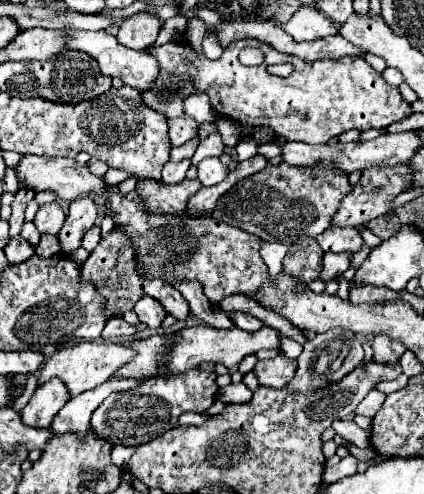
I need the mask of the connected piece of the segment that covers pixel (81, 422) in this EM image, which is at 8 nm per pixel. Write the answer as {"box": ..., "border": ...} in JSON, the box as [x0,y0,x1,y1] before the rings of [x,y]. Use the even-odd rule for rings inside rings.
{"box":[50,378,142,440],"border":[[[114,378],[90,392],[82,392],[76,398],[70,398],[66,406],[54,416],[50,428],[54,430],[54,434],[76,434],[78,440],[84,440],[88,432],[90,414],[102,404],[102,400],[116,390],[130,390],[140,382],[142,380],[138,378]]]}

